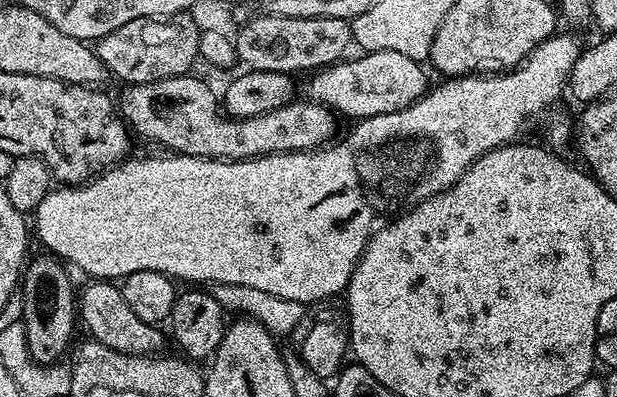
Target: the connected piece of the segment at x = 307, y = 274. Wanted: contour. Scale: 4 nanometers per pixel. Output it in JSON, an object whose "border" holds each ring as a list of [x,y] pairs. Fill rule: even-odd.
{"border":[[[557,33],[552,35],[546,41],[542,41],[537,45],[532,52],[526,56],[523,61],[518,64],[518,66],[512,68],[510,71],[503,73],[493,73],[490,75],[458,75],[455,77],[445,78],[444,83],[440,83],[431,88],[428,94],[423,95],[418,101],[414,101],[412,105],[406,109],[398,109],[394,113],[382,113],[381,115],[375,115],[374,117],[366,117],[359,121],[353,122],[351,124],[352,128],[345,133],[344,139],[337,138],[335,141],[316,148],[315,151],[279,151],[273,155],[258,155],[255,159],[203,159],[197,155],[182,155],[179,153],[164,153],[161,159],[132,159],[133,157],[125,158],[123,161],[117,162],[115,165],[108,168],[107,171],[101,171],[99,175],[79,184],[79,185],[60,185],[55,189],[49,191],[47,197],[37,205],[34,218],[36,218],[36,223],[34,219],[34,235],[40,238],[41,248],[47,249],[55,258],[63,261],[65,264],[71,265],[73,268],[81,267],[82,270],[88,274],[96,281],[122,281],[130,273],[138,273],[139,271],[157,271],[163,275],[167,275],[169,279],[173,281],[181,281],[180,279],[186,279],[187,284],[190,285],[211,285],[213,283],[226,283],[228,285],[250,285],[250,289],[262,289],[266,293],[274,293],[274,297],[286,297],[286,301],[298,301],[305,305],[311,305],[311,303],[316,303],[319,299],[326,299],[330,295],[336,295],[347,288],[350,277],[352,276],[352,271],[356,267],[356,262],[360,259],[360,254],[364,252],[364,247],[368,244],[369,239],[371,239],[372,234],[380,230],[384,226],[386,220],[389,217],[395,216],[397,212],[401,210],[409,201],[412,200],[422,200],[429,199],[432,195],[437,195],[442,193],[450,185],[454,185],[454,181],[458,181],[458,177],[462,177],[462,173],[468,166],[470,166],[478,157],[482,157],[490,149],[495,147],[504,147],[508,143],[517,142],[520,130],[527,125],[528,119],[532,119],[535,115],[540,115],[543,113],[547,107],[552,107],[560,99],[560,94],[565,94],[566,88],[568,86],[568,75],[572,72],[572,66],[574,61],[578,61],[580,52],[582,50],[582,43],[579,43],[572,35],[563,35],[563,33]]]}

